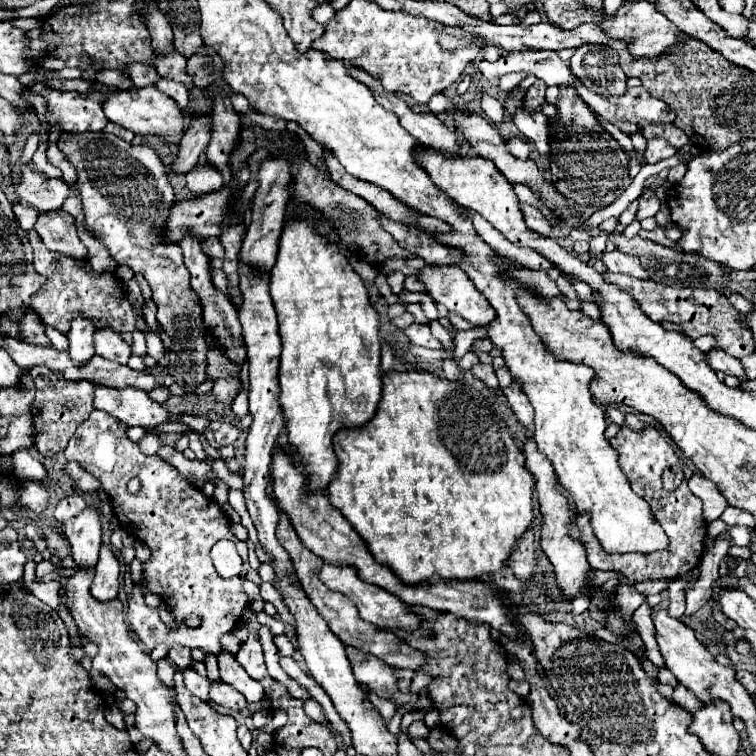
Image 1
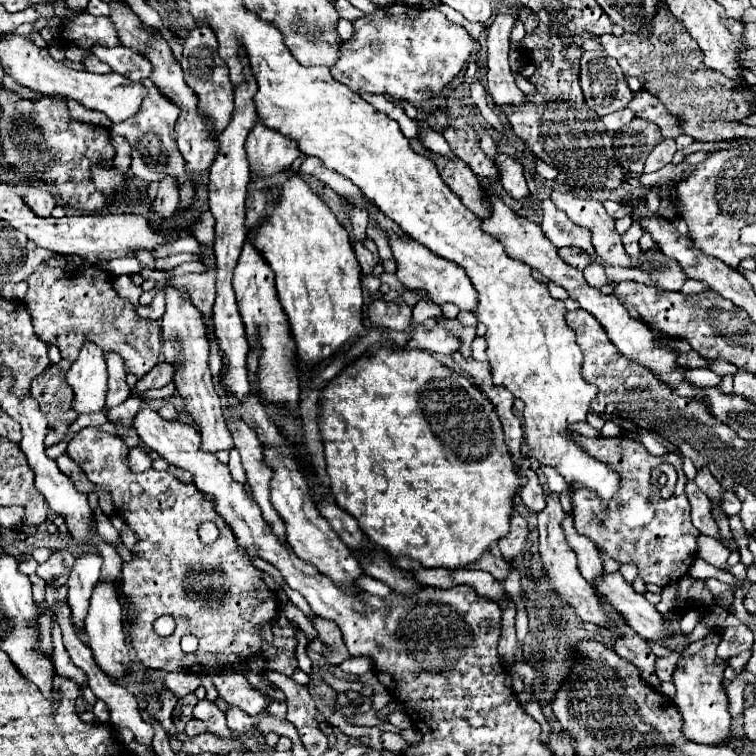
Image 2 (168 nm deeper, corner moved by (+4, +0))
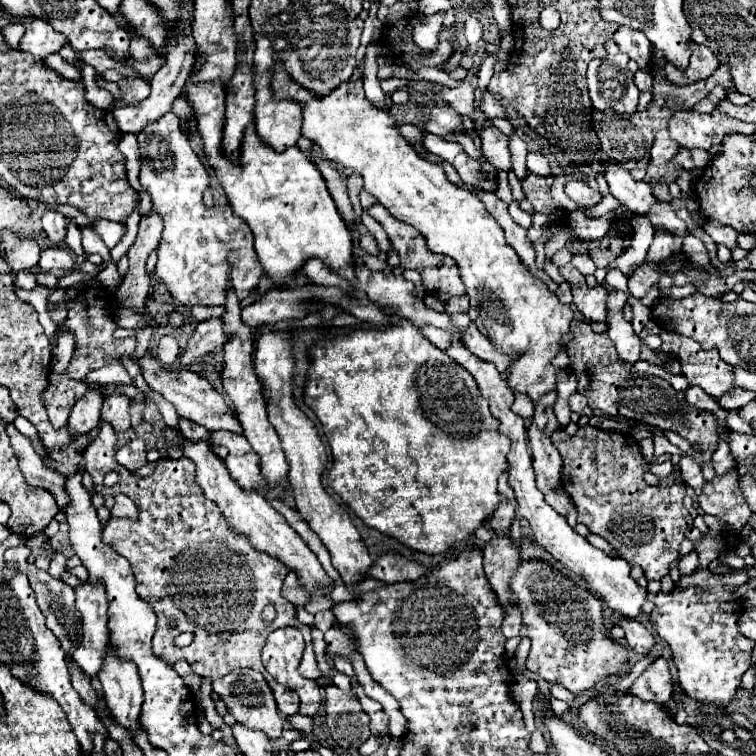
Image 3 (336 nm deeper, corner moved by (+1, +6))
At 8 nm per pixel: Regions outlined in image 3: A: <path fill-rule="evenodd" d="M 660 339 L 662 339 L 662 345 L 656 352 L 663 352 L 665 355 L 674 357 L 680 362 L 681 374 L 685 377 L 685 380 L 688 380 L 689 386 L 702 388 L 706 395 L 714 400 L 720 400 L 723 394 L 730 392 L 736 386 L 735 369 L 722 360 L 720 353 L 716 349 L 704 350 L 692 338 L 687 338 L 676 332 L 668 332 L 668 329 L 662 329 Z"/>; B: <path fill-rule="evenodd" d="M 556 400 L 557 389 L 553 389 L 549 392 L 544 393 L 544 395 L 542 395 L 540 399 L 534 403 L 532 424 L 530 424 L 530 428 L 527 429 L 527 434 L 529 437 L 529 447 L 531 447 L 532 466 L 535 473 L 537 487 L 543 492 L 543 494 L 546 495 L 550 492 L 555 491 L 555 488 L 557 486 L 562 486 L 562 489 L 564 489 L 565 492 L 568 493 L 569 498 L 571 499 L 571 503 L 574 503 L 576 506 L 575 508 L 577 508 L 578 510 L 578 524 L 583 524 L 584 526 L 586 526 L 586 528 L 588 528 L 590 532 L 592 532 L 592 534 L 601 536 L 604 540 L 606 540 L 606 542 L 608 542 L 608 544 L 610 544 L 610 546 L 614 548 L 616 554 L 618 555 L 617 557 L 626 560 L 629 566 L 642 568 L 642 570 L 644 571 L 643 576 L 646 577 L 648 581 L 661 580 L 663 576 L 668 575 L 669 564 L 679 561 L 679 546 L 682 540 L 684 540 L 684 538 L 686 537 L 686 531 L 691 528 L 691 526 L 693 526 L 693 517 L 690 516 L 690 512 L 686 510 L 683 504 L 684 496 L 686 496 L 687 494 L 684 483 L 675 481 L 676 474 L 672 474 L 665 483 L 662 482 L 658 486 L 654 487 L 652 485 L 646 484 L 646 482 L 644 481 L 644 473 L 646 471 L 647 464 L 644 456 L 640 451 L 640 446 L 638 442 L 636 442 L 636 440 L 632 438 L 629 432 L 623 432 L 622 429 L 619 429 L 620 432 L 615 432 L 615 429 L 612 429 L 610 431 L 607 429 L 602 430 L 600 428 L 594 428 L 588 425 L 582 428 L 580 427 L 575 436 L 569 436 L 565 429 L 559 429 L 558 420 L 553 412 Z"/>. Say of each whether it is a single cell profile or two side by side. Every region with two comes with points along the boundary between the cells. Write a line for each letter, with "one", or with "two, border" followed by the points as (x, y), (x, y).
A: one
B: two, border (558, 429), (551, 435), (550, 441), (559, 453), (562, 461), (560, 473), (562, 485)

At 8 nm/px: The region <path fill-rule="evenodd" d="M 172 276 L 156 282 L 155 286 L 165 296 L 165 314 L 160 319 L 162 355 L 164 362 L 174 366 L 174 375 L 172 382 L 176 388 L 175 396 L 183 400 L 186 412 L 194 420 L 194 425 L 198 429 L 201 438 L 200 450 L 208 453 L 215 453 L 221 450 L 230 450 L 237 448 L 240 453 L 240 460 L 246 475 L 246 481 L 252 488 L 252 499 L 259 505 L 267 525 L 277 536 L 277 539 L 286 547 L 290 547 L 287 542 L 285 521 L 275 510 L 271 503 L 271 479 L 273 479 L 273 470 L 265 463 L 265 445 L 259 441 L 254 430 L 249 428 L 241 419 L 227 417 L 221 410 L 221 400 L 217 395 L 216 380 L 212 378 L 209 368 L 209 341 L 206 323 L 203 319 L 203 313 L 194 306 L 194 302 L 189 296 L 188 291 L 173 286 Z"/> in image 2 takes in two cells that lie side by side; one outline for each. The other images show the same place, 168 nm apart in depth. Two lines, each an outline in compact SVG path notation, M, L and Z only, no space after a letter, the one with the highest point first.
M172 276L156 282L155 286L165 296L165 314L160 319L162 355L164 362L174 366L172 382L176 388L175 396L183 400L186 412L194 420L201 438L200 450L215 453L234 448L233 437L227 426L227 416L221 410L221 400L217 395L216 380L209 368L209 341L203 313L194 306L188 291L173 286Z
M227 417L226 422L233 437L234 448L237 448L240 453L246 481L249 482L252 488L252 499L259 505L262 517L273 534L289 548L285 521L271 503L270 485L274 472L265 463L265 445L259 441L254 430L249 428L243 420Z

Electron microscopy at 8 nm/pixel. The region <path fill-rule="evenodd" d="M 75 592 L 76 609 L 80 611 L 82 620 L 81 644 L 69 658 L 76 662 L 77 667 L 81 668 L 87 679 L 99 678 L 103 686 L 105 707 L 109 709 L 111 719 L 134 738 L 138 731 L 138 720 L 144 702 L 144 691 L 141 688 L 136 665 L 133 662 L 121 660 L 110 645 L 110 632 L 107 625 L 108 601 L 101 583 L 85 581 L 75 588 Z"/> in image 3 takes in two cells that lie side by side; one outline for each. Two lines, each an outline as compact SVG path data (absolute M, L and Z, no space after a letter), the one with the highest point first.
M85 581L81 586L75 588L76 592L76 609L80 611L81 625L81 644L76 651L69 656L70 660L76 662L77 667L81 668L87 679L98 677L102 671L104 657L110 645L110 632L108 631L108 601L105 595L104 587L101 583L92 583Z
M109 645L97 678L102 683L105 707L109 709L111 719L134 738L144 702L144 691L136 665L121 660L112 645Z

